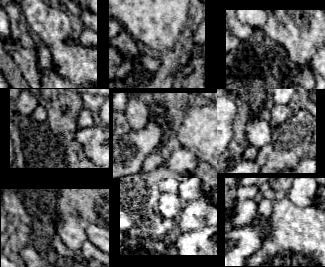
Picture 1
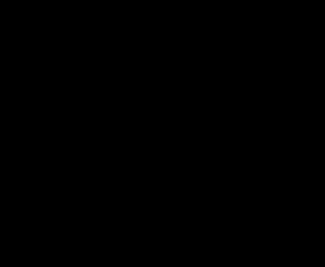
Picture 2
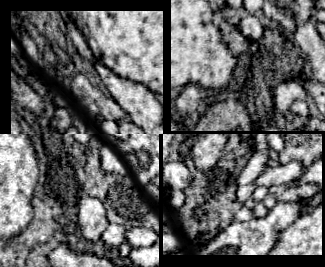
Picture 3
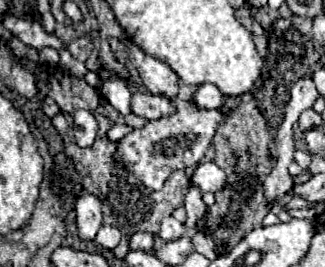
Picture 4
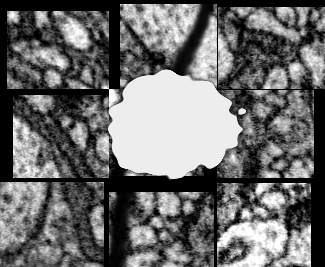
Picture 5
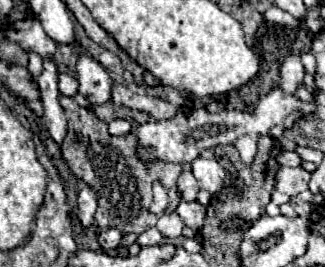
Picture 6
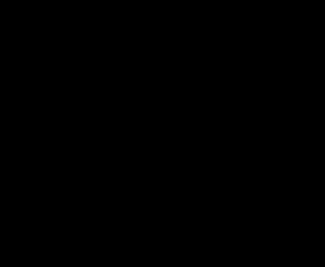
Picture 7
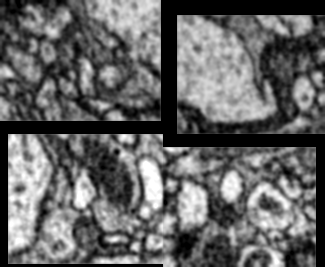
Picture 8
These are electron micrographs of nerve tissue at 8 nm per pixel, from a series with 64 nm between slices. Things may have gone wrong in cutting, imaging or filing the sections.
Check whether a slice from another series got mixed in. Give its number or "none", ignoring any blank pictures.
none

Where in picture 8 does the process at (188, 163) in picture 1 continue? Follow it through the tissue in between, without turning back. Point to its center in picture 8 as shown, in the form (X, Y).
(194, 199)

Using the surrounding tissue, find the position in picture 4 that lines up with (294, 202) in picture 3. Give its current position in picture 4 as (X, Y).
(312, 217)

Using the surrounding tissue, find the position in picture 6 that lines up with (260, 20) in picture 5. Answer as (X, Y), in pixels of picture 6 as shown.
(273, 17)

